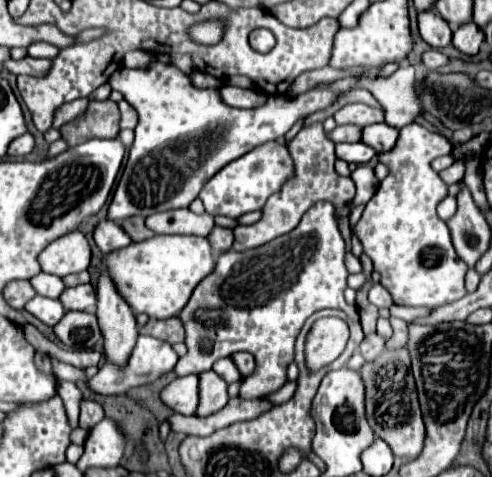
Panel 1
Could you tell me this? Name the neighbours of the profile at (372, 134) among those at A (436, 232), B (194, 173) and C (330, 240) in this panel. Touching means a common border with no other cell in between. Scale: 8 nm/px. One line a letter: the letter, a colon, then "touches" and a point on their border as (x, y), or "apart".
A: touches (393, 146)
B: apart
C: apart

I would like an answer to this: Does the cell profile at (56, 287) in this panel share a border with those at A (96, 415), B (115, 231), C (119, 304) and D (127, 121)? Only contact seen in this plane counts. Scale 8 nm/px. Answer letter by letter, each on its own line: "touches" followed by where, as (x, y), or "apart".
A: apart
B: apart
C: apart
D: apart

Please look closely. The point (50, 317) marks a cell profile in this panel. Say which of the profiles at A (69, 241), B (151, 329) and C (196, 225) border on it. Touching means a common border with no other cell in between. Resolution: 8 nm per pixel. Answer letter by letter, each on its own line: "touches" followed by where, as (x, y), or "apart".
A: apart
B: apart
C: apart

